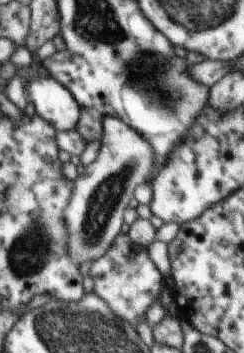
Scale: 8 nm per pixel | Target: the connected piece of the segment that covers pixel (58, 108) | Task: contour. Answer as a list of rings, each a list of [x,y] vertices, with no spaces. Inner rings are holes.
[[[42,75],[25,86],[35,112],[49,121],[57,131],[76,128],[80,106],[71,91],[53,77]]]

